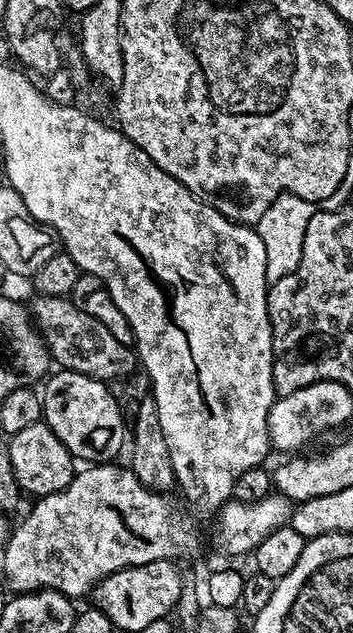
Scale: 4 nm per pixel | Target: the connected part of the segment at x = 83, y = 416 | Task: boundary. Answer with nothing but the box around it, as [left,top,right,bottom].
[42,368,127,464]

